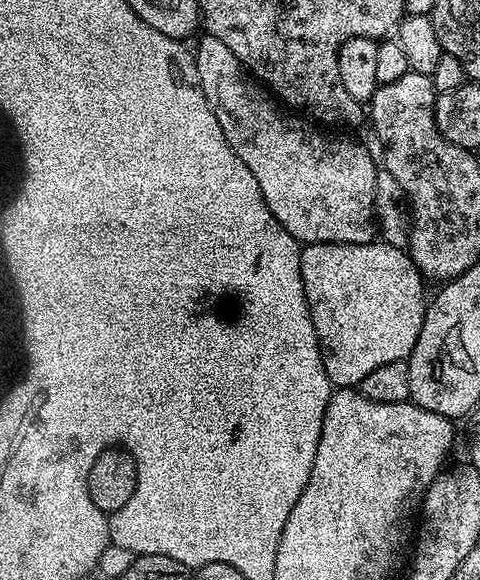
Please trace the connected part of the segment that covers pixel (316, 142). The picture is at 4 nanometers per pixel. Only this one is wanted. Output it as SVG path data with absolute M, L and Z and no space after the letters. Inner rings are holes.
M208 33L202 36L197 43L197 51L195 47L195 58L197 76L207 97L207 105L211 105L211 113L215 113L219 129L223 129L223 137L227 137L231 149L235 149L239 161L243 161L243 165L251 169L255 181L259 181L263 201L267 201L267 209L271 209L279 225L283 225L283 229L287 229L287 233L291 233L291 237L295 237L302 245L311 243L359 245L374 242L377 205L375 177L379 167L378 164L373 164L368 149L352 143L349 139L332 139L331 136L324 135L329 133L314 129L304 118L282 109L275 102L274 96L246 71L239 57L235 57L235 53L231 53L231 49L227 49L227 45L219 41L219 37Z

